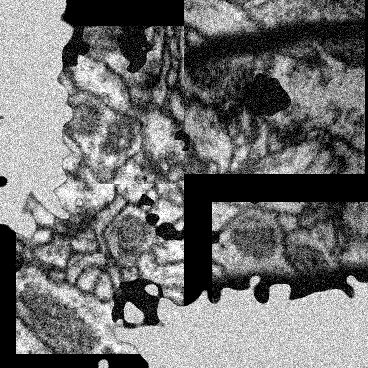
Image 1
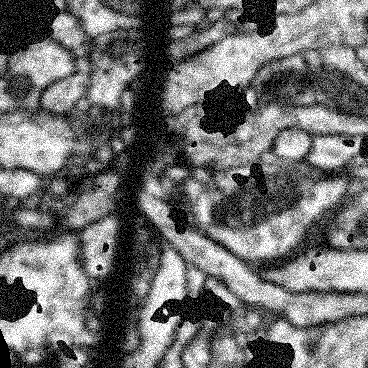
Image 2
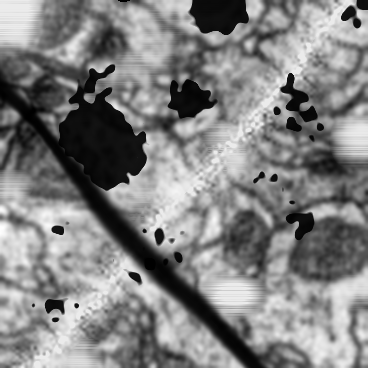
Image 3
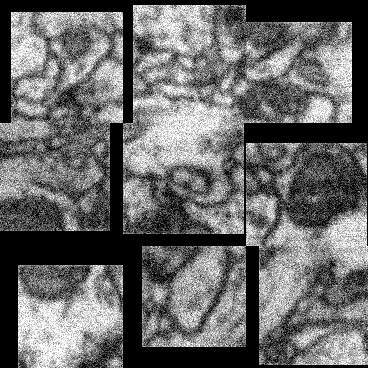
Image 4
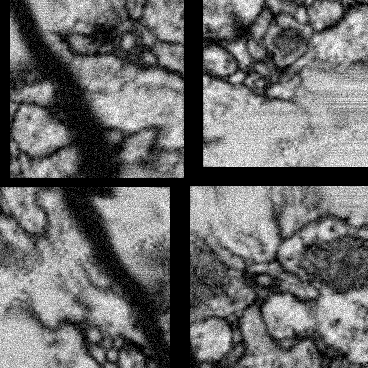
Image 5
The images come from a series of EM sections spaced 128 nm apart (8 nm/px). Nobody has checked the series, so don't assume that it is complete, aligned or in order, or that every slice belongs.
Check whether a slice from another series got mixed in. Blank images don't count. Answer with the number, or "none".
none

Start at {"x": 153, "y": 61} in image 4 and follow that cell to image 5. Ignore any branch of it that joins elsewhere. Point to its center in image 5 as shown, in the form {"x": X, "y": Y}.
{"x": 178, "y": 58}

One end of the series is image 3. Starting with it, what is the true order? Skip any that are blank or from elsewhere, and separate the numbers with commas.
3, 4, 1, 5, 2

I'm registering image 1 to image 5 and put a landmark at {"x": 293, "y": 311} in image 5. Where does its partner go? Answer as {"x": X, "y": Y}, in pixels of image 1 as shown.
{"x": 302, "y": 98}

